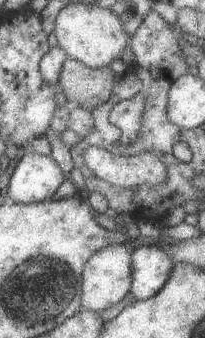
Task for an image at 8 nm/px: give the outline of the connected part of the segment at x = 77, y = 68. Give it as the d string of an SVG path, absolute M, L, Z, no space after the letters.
M69 56L61 72L59 89L64 92L71 105L76 103L83 108L94 110L111 100L116 85L114 70L109 67L92 68Z

